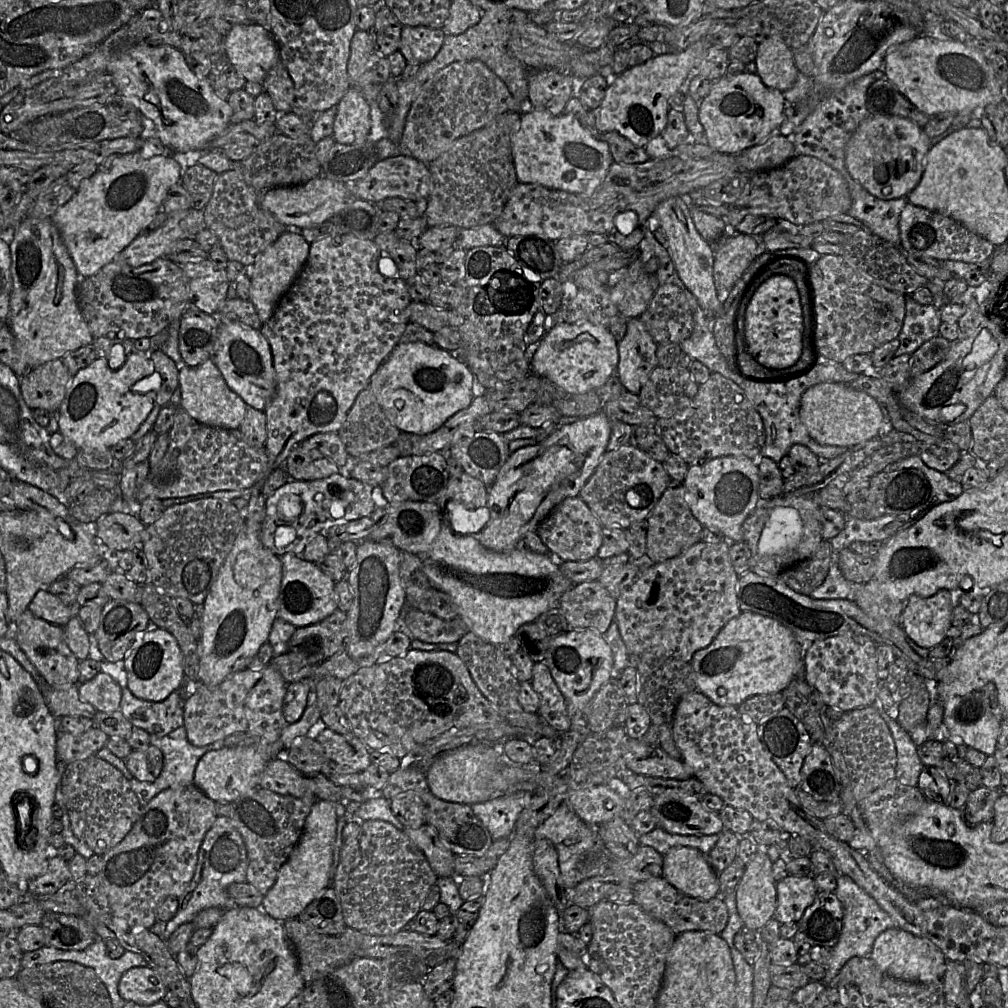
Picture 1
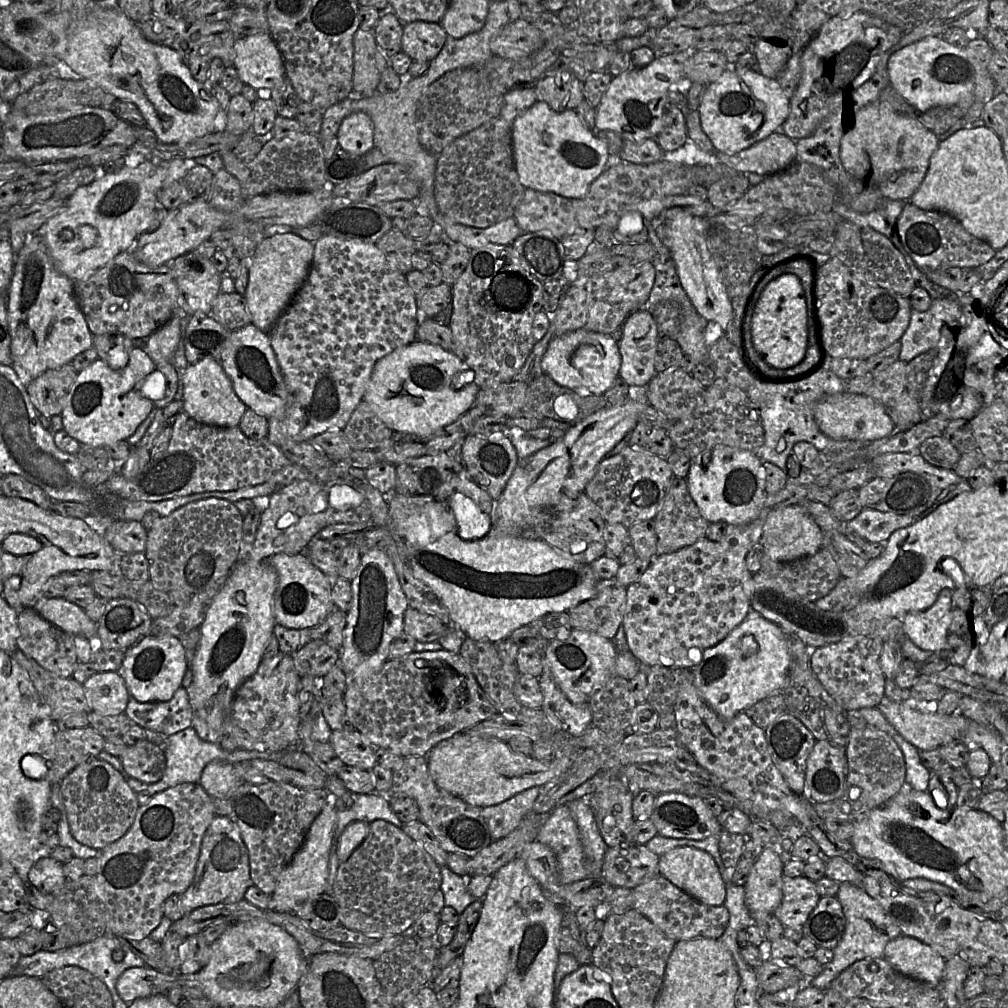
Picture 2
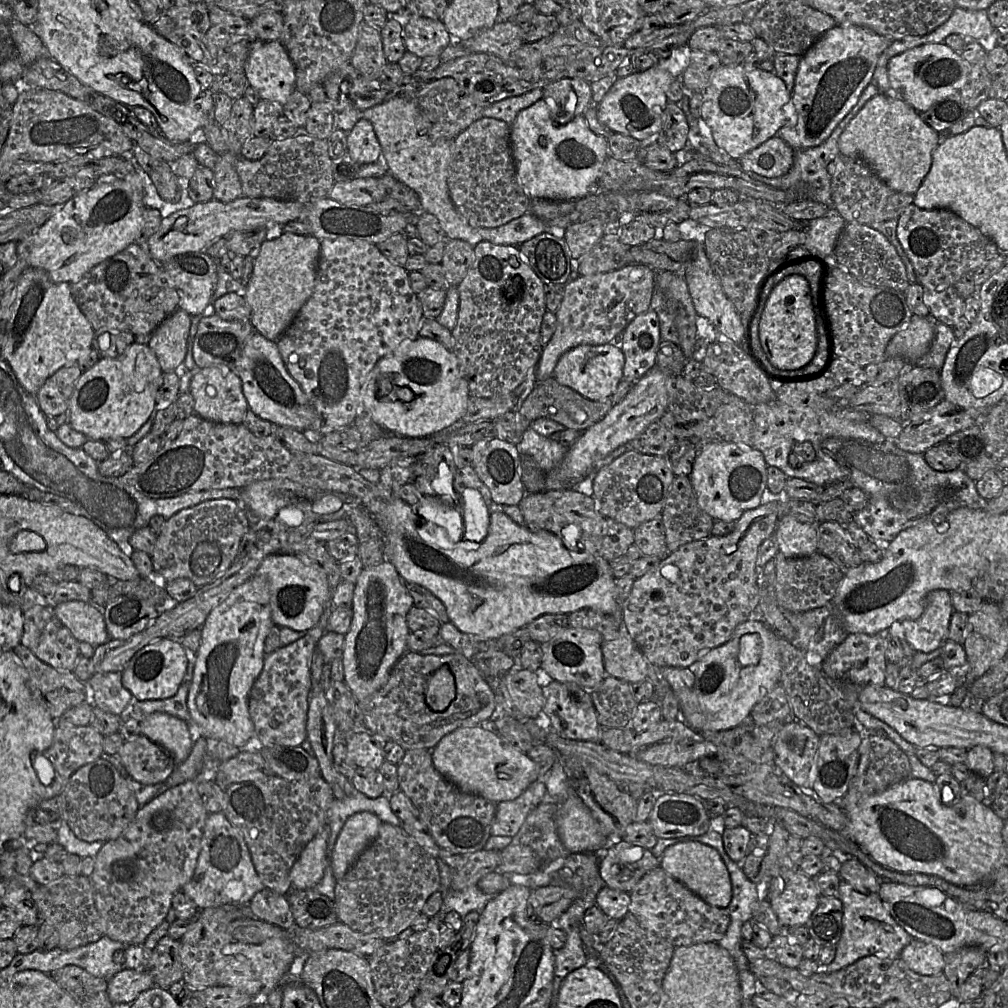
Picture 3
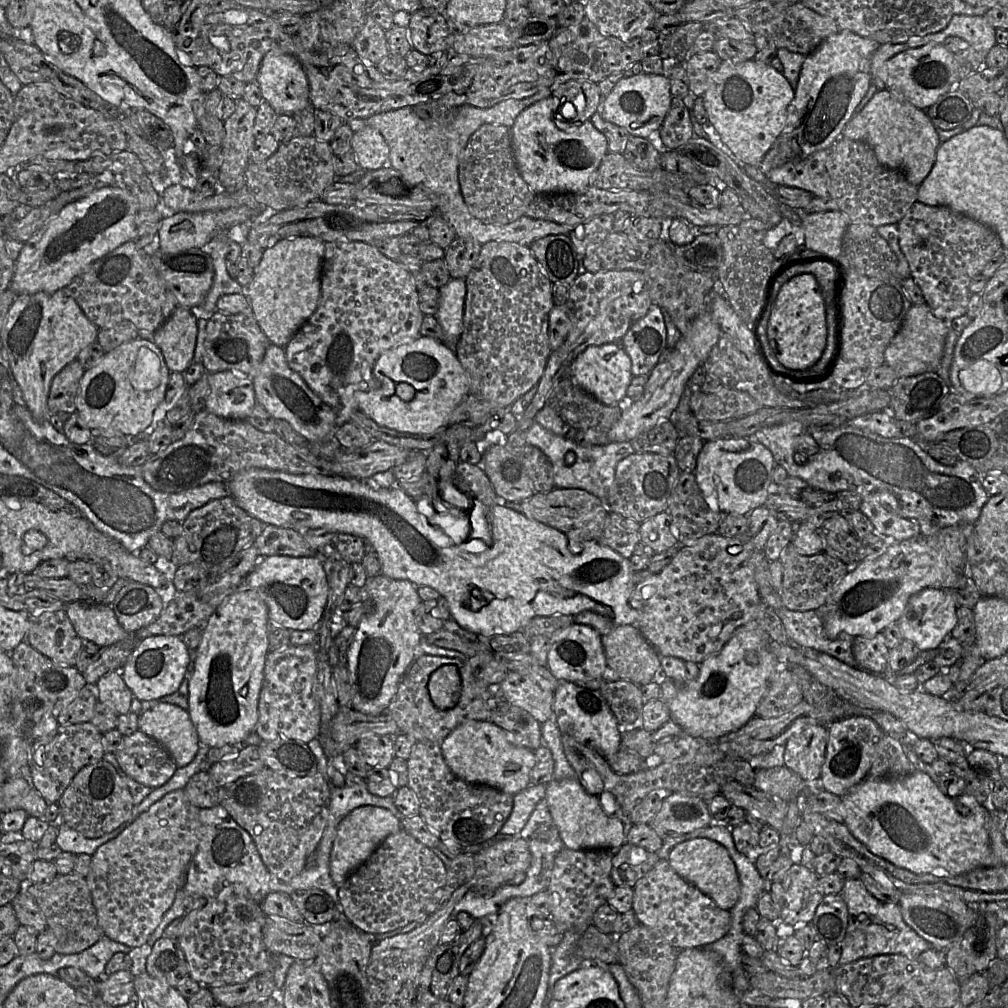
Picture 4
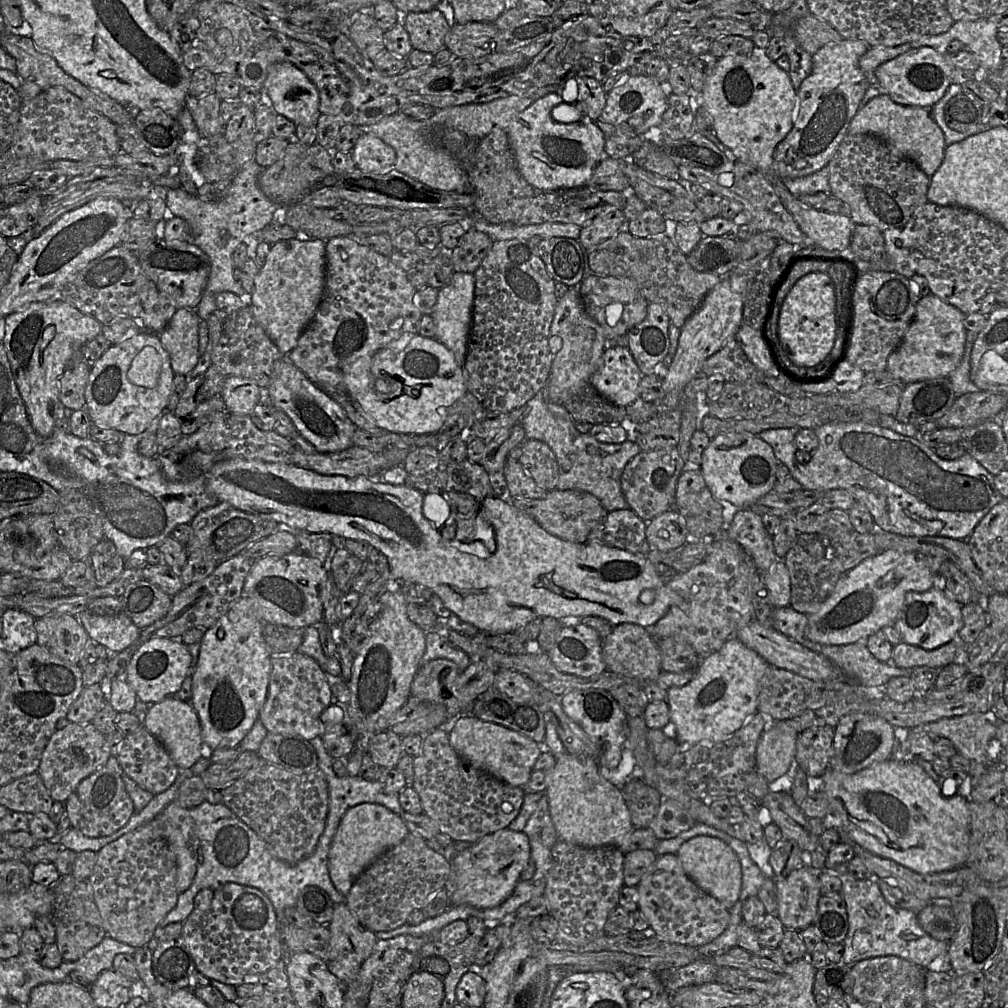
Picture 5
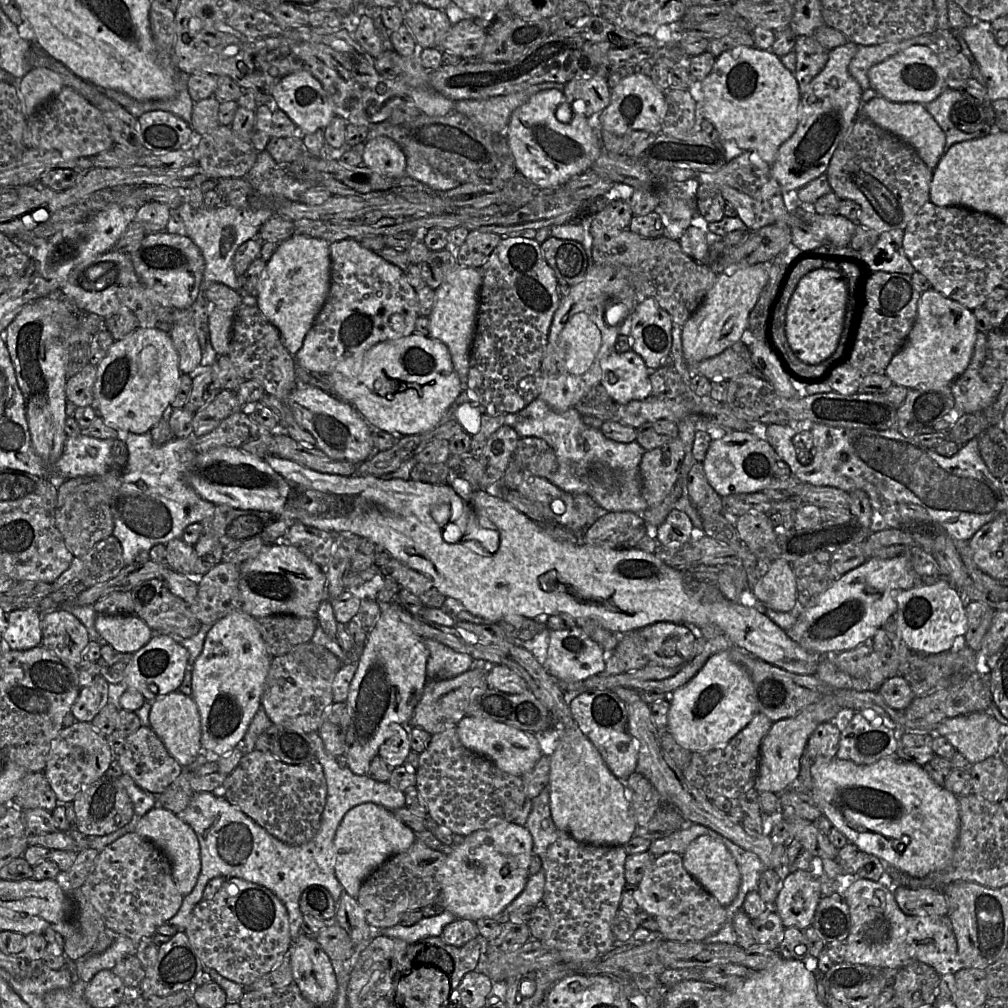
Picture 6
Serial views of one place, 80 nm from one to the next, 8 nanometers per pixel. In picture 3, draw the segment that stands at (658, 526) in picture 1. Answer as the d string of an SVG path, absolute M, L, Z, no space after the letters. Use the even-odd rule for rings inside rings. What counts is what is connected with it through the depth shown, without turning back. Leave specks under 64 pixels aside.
M676 476L674 478L662 509L661 517L665 528L668 552L674 552L682 545L709 537L715 521L700 508L689 476Z

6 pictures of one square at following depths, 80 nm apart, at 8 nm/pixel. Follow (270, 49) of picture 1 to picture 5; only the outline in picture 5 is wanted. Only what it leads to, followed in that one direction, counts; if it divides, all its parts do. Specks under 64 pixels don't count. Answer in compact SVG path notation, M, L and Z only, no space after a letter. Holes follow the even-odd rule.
M273 64L268 70L263 91L277 114L292 120L296 125L317 124L321 115L318 89L294 64Z

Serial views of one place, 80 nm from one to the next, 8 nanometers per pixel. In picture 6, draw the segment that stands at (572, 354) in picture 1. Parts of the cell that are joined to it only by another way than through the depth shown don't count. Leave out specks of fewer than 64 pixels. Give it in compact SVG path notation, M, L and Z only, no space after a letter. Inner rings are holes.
M632 350L624 353L613 351L603 360L600 385L618 405L625 405L632 400L645 400L651 396L652 386L649 379L650 370L641 356Z

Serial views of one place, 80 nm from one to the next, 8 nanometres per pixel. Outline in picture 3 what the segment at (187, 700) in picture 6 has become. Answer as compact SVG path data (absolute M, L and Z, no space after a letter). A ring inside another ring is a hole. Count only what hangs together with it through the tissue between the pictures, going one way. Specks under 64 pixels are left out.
M154 712L140 722L141 734L160 745L173 758L176 765L183 763L191 753L197 739L192 735L187 722L163 712Z

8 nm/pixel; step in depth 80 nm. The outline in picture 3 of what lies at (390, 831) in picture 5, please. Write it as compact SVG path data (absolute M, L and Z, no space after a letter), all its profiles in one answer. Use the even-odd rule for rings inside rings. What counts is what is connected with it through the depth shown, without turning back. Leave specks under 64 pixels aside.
M366 811L355 813L346 820L332 855L332 870L336 880L348 872L359 855L376 838L381 823L375 814Z

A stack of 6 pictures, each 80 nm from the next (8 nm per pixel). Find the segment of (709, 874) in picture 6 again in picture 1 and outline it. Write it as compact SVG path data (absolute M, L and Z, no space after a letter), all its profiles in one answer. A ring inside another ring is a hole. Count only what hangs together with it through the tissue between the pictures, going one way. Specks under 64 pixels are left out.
M673 847L663 858L662 877L685 895L700 900L709 900L721 894L719 873L712 868L707 855L690 847Z

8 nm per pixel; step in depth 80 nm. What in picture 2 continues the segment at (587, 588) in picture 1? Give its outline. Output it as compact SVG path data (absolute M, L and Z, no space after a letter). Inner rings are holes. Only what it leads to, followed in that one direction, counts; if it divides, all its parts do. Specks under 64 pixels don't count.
M614 578L600 580L596 594L568 611L571 629L589 631L613 640L622 625L627 587Z

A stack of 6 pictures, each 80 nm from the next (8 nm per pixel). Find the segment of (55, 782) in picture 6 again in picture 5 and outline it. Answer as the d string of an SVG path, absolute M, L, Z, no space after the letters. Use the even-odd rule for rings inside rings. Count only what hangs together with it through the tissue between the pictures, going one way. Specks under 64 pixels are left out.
M70 722L56 730L49 739L37 770L53 801L65 802L79 783L106 765L111 756L110 748L103 735L93 724Z

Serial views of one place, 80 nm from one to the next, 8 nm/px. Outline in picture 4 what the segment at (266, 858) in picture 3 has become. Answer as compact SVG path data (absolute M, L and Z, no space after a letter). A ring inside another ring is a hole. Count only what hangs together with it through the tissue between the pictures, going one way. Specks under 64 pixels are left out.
M265 767L261 771L242 777L219 787L219 804L253 839L268 871L281 881L289 881L307 865L327 826L330 807L329 783L319 773L304 777L288 777Z

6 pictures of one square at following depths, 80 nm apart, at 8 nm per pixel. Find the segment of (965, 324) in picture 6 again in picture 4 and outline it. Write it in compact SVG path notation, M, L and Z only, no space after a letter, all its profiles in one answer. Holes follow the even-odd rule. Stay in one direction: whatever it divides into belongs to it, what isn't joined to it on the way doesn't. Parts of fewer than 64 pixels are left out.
M928 304L912 305L900 330L885 350L885 364L895 371L898 378L915 376L925 372L936 372L943 356L949 330L950 324L937 318Z

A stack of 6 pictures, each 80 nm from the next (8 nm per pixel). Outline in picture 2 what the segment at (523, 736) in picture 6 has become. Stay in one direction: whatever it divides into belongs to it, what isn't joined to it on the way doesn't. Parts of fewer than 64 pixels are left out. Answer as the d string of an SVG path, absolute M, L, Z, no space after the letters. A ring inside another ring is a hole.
M467 731L457 733L441 741L427 755L429 774L435 784L442 790L462 799L475 807L488 807L500 804L516 794L532 787L541 787L544 784L561 776L571 764L567 753L555 748L556 757L550 762L540 762L533 757L527 757L514 752L507 742L470 735Z

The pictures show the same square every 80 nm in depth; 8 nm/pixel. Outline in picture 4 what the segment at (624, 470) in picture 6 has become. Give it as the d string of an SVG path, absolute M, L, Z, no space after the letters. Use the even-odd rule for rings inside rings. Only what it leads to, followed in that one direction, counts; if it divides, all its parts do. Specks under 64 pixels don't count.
M533 422L526 433L526 444L539 448L553 468L554 488L578 488L598 497L606 506L617 464L635 452L630 441L610 442L606 445L579 444L566 436L557 435Z

